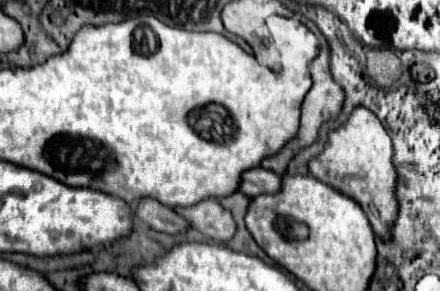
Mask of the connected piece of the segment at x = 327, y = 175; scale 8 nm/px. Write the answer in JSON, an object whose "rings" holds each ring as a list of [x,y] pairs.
{"rings":[[[355,108],[349,122],[339,132],[329,134],[329,144],[325,146],[325,152],[309,162],[309,172],[337,192],[353,198],[363,208],[375,234],[381,240],[391,238],[391,228],[399,216],[399,174],[393,164],[393,142],[373,112],[365,108]]]}

